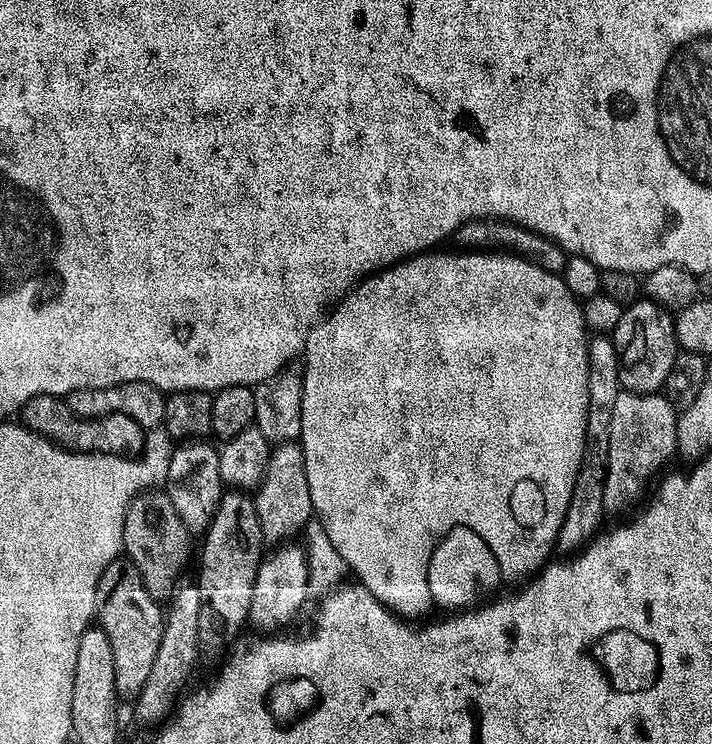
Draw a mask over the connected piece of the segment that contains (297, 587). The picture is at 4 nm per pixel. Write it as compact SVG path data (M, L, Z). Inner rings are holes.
M284 542L273 547L272 553L265 555L258 566L258 574L254 574L254 598L250 598L247 623L257 628L257 633L270 634L282 624L286 623L296 608L304 604L304 599L309 599L308 590L308 554L296 542Z

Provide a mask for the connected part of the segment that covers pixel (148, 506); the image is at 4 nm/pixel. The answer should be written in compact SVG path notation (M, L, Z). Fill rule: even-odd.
M145 490L130 502L124 519L124 552L138 566L138 574L142 574L152 596L168 598L176 591L180 571L188 560L188 539L188 527L178 518L167 491Z

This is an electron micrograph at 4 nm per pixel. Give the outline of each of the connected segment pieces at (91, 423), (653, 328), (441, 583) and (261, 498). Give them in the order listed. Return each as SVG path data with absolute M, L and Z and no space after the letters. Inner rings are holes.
M35 396L26 402L22 409L22 420L27 427L40 436L52 440L61 448L71 448L73 452L101 452L115 456L139 456L144 449L145 429L134 418L121 412L97 416L94 420L85 420L83 416L74 416L67 403L59 396Z
M639 298L621 311L618 326L610 333L620 358L620 386L630 392L656 394L676 365L676 321L673 313L655 300Z
M454 527L440 540L427 567L427 582L433 603L444 610L462 610L471 607L482 592L497 586L502 573L493 551L480 534L469 527Z
M292 441L278 444L269 451L263 478L255 489L253 500L259 533L262 538L264 536L270 541L270 544L287 541L306 526L314 509L306 483L304 451L299 443Z

